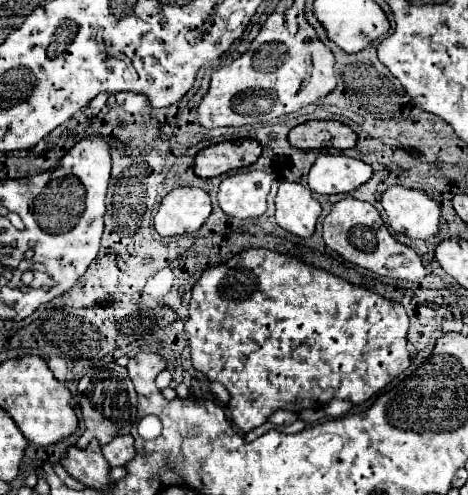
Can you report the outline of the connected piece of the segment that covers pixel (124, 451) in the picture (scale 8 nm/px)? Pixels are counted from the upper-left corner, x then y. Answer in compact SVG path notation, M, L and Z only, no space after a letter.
M121 436L113 438L109 446L103 446L103 456L111 466L125 466L133 456L135 456L135 446L133 446L133 436Z

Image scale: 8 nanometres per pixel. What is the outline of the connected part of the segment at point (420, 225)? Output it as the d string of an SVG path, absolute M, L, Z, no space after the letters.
M391 186L381 200L395 232L413 240L427 240L439 232L439 206L421 190Z

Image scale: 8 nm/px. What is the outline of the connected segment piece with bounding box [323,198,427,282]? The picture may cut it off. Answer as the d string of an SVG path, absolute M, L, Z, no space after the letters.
M343 198L341 202L337 202L333 206L333 210L323 220L323 240L329 248L333 248L337 254L341 254L347 262L367 268L381 276L419 282L427 274L421 258L409 246L397 242L389 234L377 208L371 206L369 202L361 202L357 198Z

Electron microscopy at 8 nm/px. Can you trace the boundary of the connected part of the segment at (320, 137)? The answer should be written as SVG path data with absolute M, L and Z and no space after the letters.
M309 120L305 124L295 126L289 132L289 144L299 150L321 150L321 148L337 148L347 150L353 148L357 142L357 134L341 124L329 120Z

